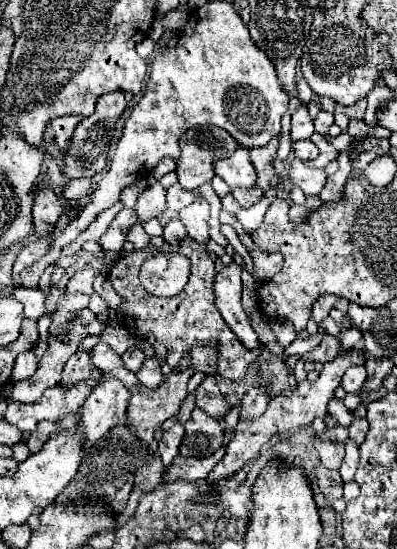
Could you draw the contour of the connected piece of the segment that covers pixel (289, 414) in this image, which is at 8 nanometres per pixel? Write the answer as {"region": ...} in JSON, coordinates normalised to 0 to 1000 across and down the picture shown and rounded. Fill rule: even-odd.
{"region":[[[869,636],[859,639],[839,658],[824,658],[814,661],[814,676],[804,679],[804,690],[798,694],[763,694],[763,698],[748,698],[738,709],[723,709],[713,723],[688,723],[678,730],[678,741],[673,749],[647,760],[642,767],[602,767],[592,785],[582,789],[582,800],[567,814],[567,829],[562,836],[547,843],[547,851],[537,854],[537,865],[521,869],[526,880],[547,880],[557,869],[572,869],[572,865],[587,865],[592,858],[602,858],[632,832],[647,832],[657,814],[698,789],[708,785],[738,785],[758,774],[778,774],[793,760],[814,760],[824,756],[824,730],[839,723],[844,709],[859,701],[859,687],[869,679],[874,668],[884,665],[914,665],[924,658],[924,647],[904,636]]]}

